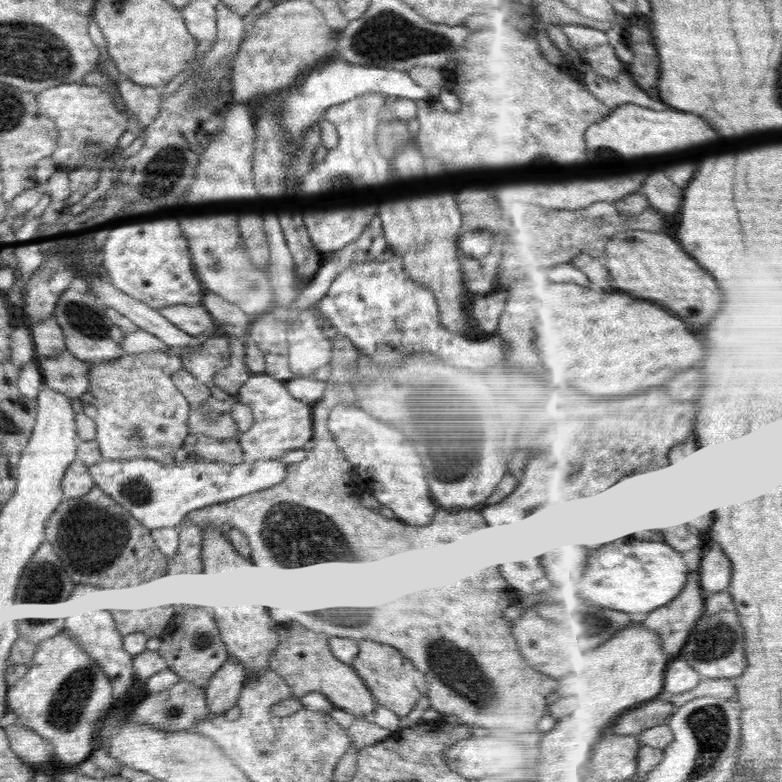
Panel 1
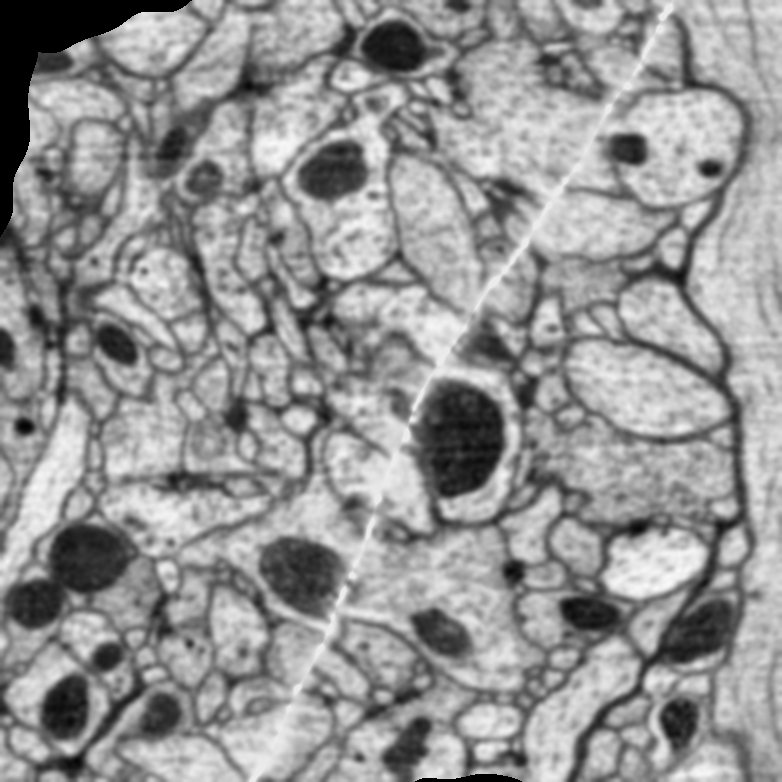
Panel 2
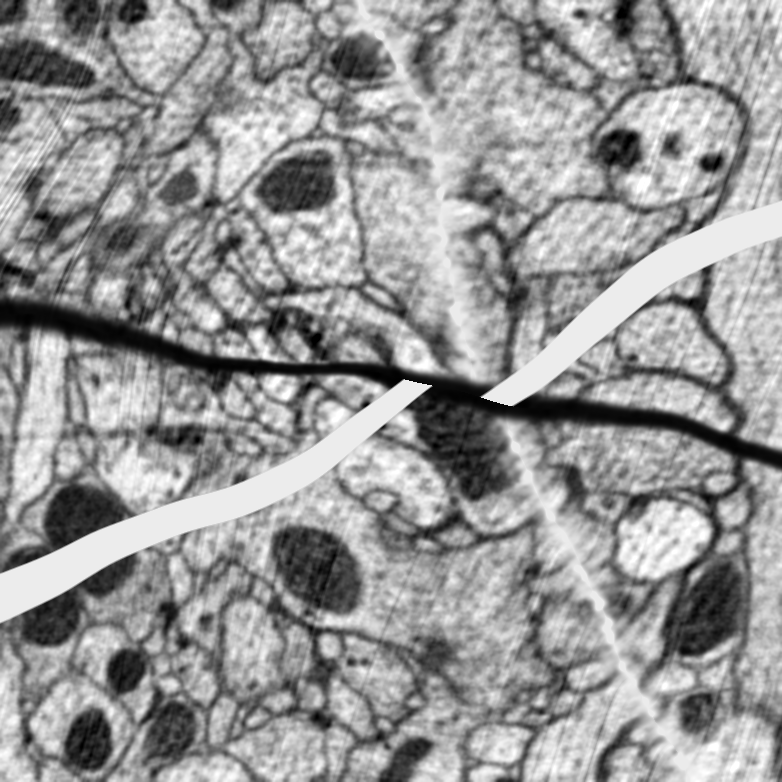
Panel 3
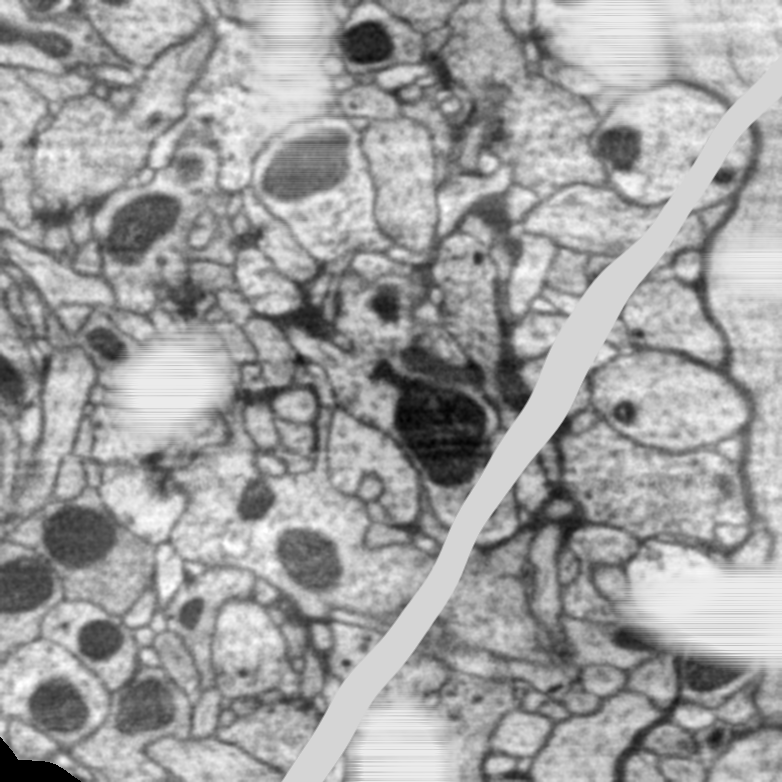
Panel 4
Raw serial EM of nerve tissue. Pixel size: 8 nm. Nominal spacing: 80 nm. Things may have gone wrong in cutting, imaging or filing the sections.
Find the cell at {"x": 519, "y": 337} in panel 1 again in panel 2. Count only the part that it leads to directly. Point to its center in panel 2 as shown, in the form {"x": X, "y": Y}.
{"x": 547, "y": 327}

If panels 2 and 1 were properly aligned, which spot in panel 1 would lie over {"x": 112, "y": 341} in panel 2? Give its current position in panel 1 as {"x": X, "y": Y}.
{"x": 88, "y": 324}

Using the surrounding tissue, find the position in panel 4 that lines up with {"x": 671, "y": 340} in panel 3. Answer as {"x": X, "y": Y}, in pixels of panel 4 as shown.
{"x": 672, "y": 321}

